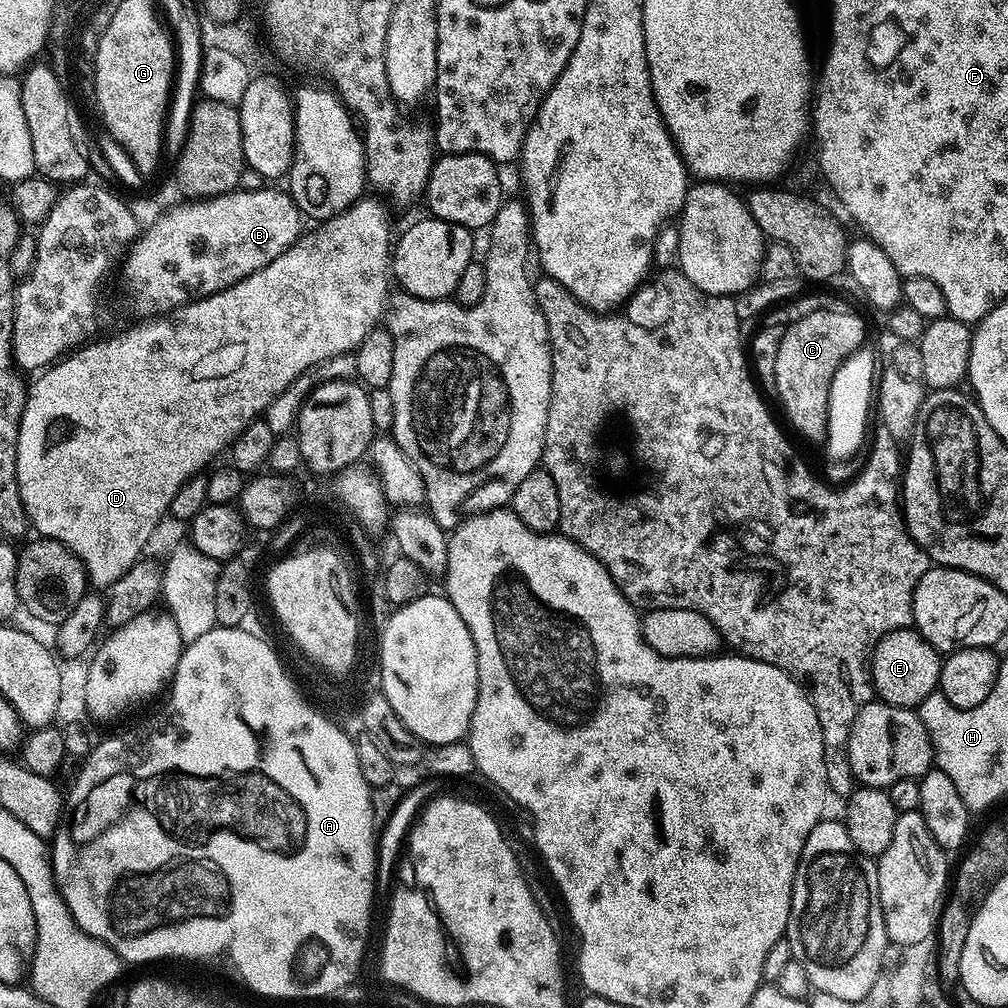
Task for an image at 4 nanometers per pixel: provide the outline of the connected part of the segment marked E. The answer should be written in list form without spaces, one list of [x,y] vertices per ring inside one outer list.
[[[899,628],[876,641],[870,652],[870,679],[875,695],[886,704],[915,709],[940,683],[941,653],[912,628]]]

